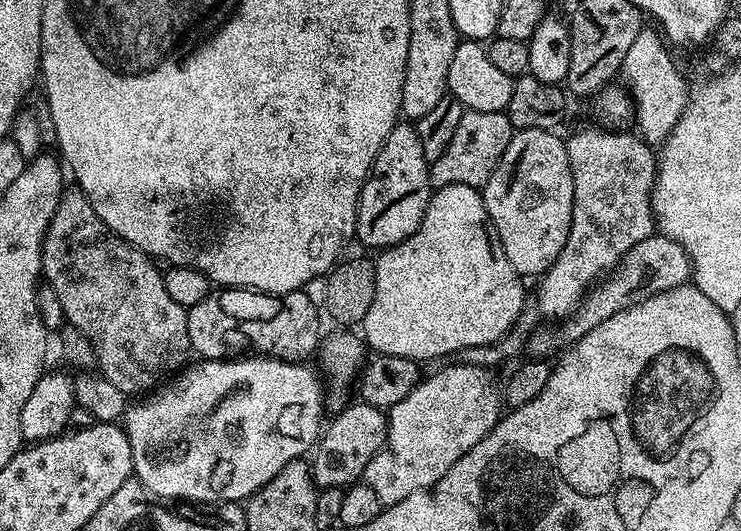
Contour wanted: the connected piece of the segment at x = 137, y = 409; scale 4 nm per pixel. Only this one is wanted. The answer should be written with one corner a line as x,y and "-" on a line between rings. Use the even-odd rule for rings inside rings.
248,354
243,358
201,359
196,363
200,364
194,365
193,368
191,366
185,367
179,373
179,376
181,375
180,380
169,379
163,386
157,387
147,398
141,399
144,400
141,404
134,405
133,403
127,409
122,420
122,427
130,442
132,471
135,479
139,480
140,485
144,487
145,493
149,497
159,498
164,502
172,502
168,500
189,500
192,504
211,506
247,501
248,497
254,495
262,486
266,486
266,482
270,482
270,478
274,478
274,474
278,474
292,460
307,457
313,451
314,445
322,435
322,425
326,420
326,415
324,416
324,388
320,385
315,370
307,368
304,362
293,362
274,356

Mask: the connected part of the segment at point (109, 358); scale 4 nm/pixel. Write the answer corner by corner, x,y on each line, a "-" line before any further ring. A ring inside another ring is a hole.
68,190
61,195
48,233
44,235
42,264
43,279
47,287
58,294
65,321
89,340
99,373
122,393
151,393
165,377
185,367
184,359
190,356
192,347
188,337
188,309
178,306
178,302
166,294
164,273
159,267
155,268
153,257
111,232
98,218
83,192

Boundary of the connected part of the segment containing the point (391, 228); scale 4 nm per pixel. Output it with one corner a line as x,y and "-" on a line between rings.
397,122
382,142
372,170
364,179
356,211
355,239
368,248
383,250
401,244
418,230
430,199
430,162
422,154
415,127

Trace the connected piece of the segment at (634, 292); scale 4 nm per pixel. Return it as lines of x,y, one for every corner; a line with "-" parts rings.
653,234
647,236
638,246
631,248
618,267
607,278
601,279
585,295
582,301
582,313
589,327
598,326
606,318
618,314
630,304
637,304
654,294
662,294
671,288
689,283
693,275
692,260
678,242
668,236

